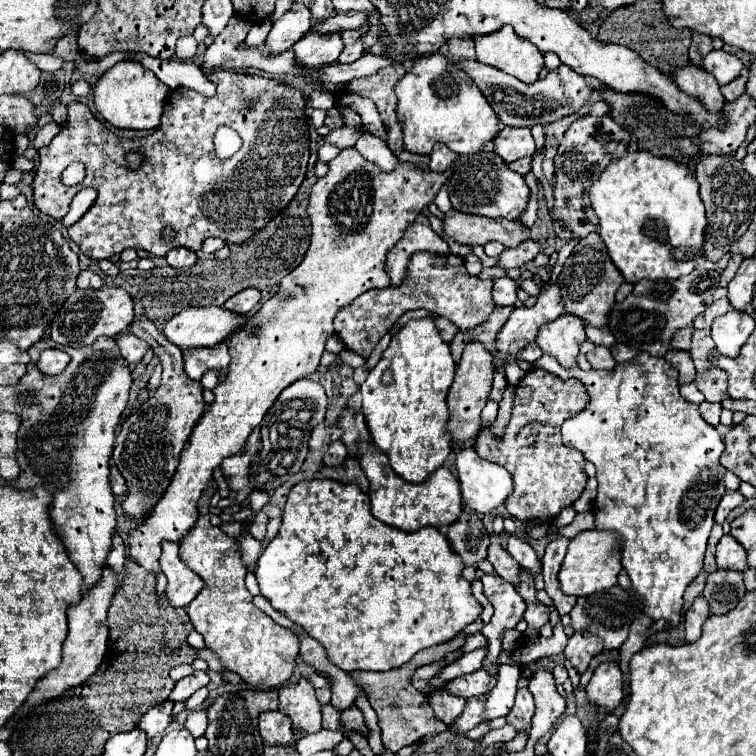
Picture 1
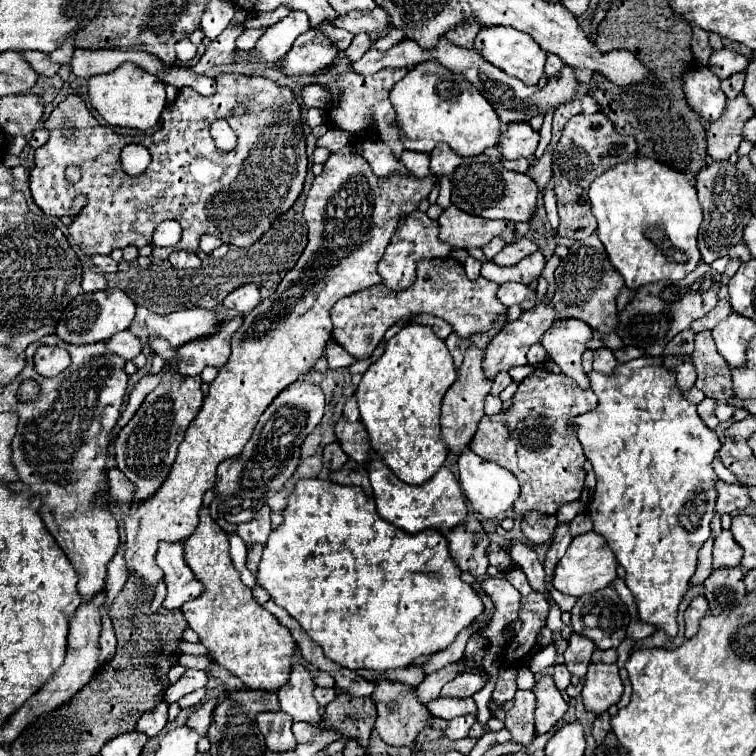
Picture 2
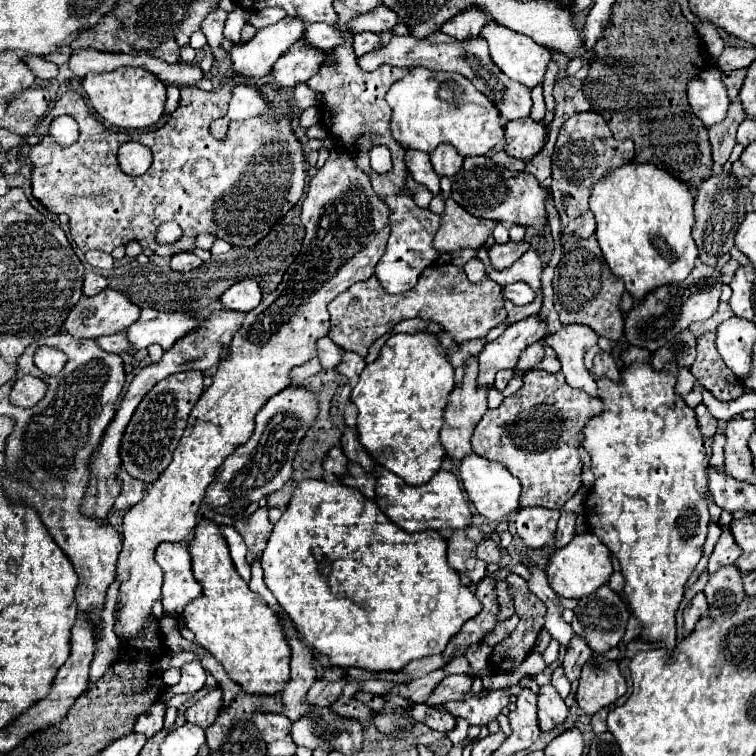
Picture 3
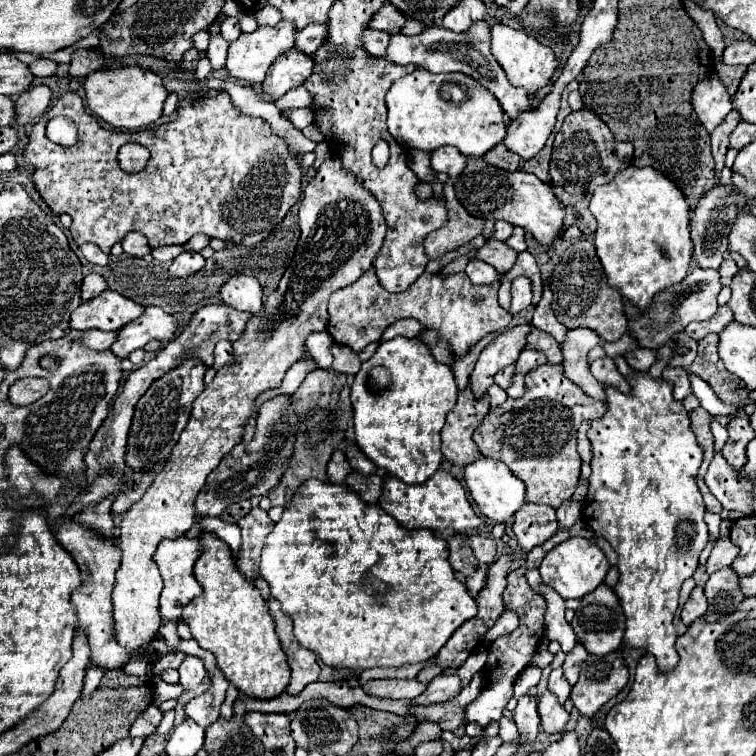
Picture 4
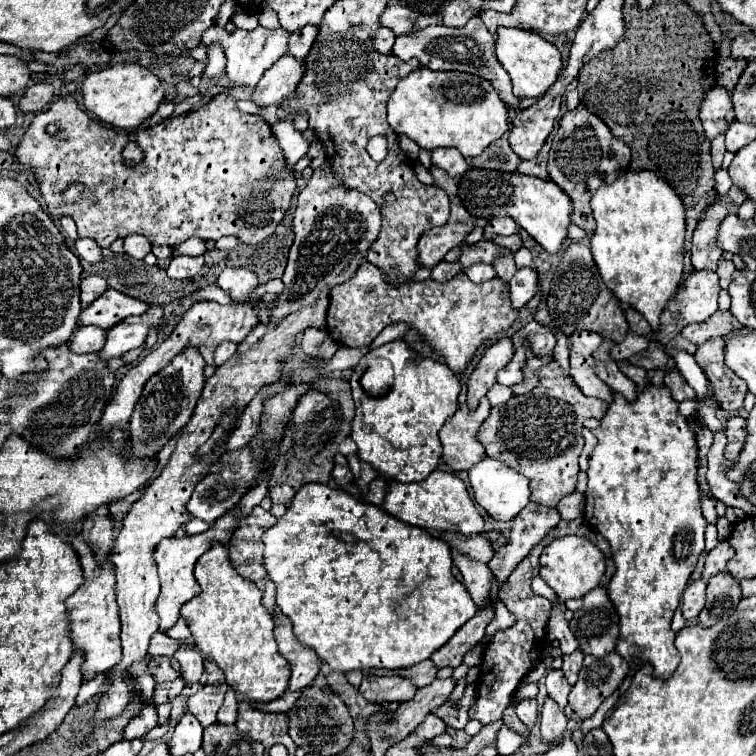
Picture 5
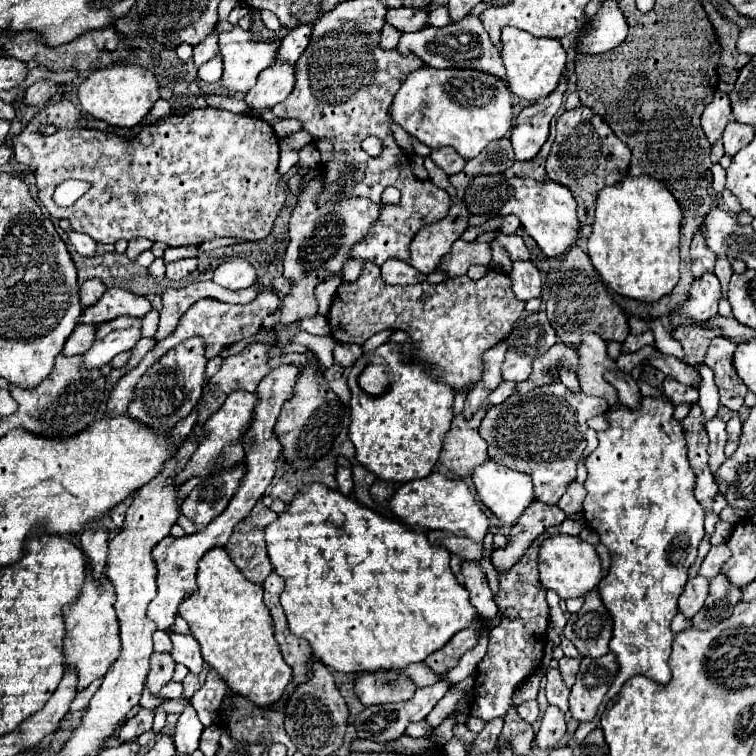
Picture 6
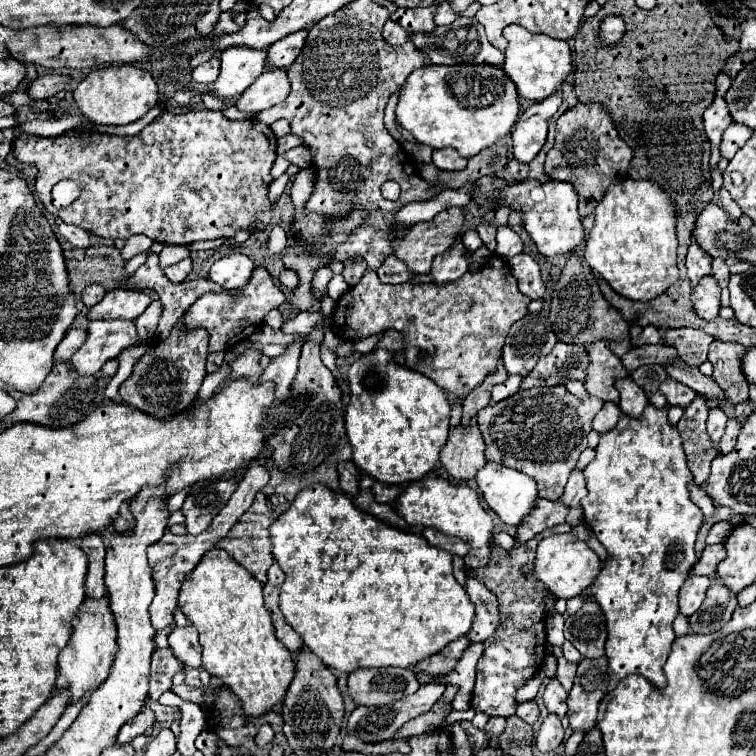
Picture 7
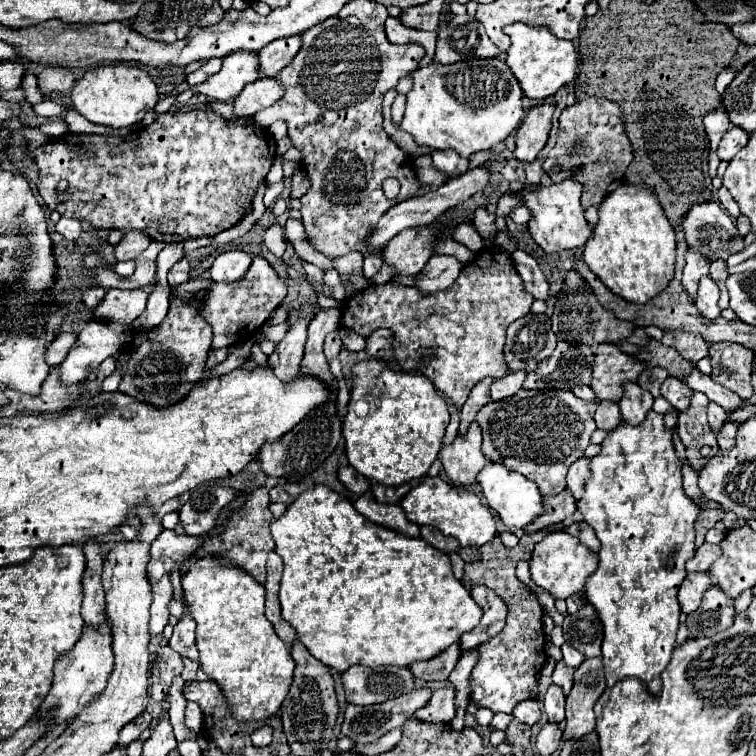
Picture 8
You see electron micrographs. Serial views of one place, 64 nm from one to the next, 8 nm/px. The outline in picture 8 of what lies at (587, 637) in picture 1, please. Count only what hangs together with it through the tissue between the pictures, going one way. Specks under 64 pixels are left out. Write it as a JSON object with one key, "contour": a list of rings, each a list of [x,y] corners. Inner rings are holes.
{"contour":[[[558,662],[554,668],[554,674],[552,674],[552,682],[556,686],[560,686],[564,690],[564,694],[568,694],[572,688],[572,676],[574,676],[574,668],[568,668],[564,662]]]}

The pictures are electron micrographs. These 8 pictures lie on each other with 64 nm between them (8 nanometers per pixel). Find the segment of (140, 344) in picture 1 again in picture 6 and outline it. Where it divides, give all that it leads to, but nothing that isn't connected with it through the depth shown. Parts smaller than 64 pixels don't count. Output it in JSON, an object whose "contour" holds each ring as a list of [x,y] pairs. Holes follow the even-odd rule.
{"contour":[[[78,324],[74,328],[74,332],[68,336],[64,348],[62,348],[62,354],[66,356],[74,356],[74,354],[80,354],[80,352],[86,352],[86,348],[90,348],[94,340],[94,326],[86,326],[86,324]]]}

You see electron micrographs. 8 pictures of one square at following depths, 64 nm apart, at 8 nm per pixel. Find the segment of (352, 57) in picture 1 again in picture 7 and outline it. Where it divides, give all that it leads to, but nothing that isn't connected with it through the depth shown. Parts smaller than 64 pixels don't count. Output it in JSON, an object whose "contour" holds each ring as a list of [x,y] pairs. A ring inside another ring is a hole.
{"contour":[[[388,20],[384,24],[384,30],[382,30],[382,36],[388,44],[392,46],[398,46],[398,44],[404,44],[404,42],[410,42],[412,40],[412,34],[410,32],[404,32],[404,28],[400,28],[400,24]]]}

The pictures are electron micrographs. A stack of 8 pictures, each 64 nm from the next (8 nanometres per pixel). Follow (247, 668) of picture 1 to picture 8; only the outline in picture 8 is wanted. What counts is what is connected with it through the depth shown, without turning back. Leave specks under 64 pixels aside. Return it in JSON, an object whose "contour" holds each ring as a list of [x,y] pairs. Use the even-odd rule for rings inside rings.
{"contour":[[[202,558],[196,564],[192,564],[190,572],[182,578],[182,588],[184,600],[190,606],[190,616],[196,622],[196,646],[200,652],[198,656],[200,668],[208,674],[210,680],[214,680],[220,686],[234,720],[250,722],[274,716],[288,694],[294,674],[294,660],[290,656],[288,646],[276,636],[272,624],[264,616],[264,598],[266,598],[264,586],[258,584],[238,566],[232,568],[220,564],[218,560]]]}

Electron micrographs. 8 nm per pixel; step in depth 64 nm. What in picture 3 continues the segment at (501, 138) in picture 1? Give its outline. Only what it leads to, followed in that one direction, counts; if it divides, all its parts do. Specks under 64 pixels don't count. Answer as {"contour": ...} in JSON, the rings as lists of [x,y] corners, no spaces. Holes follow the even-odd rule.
{"contour":[[[530,116],[512,120],[506,124],[504,152],[526,162],[542,150],[546,132],[548,132],[548,128],[546,128],[544,120],[532,120]]]}

